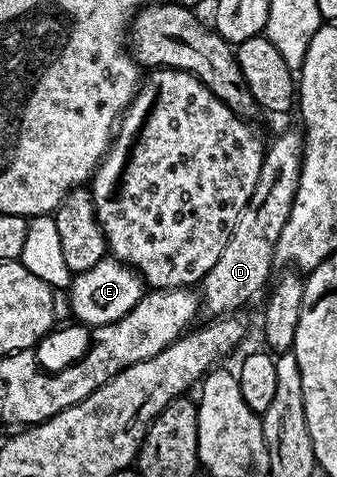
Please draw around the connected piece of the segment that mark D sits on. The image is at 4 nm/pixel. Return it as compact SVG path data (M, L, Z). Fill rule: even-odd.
M298 131L282 133L271 145L269 142L252 199L248 199L224 251L220 251L220 259L216 259L200 282L200 305L210 315L233 314L241 305L248 304L262 288L267 288L271 280L270 268L276 265L274 248L280 239L280 231L284 231L284 223L288 223L296 195L302 170L303 144L303 134Z

